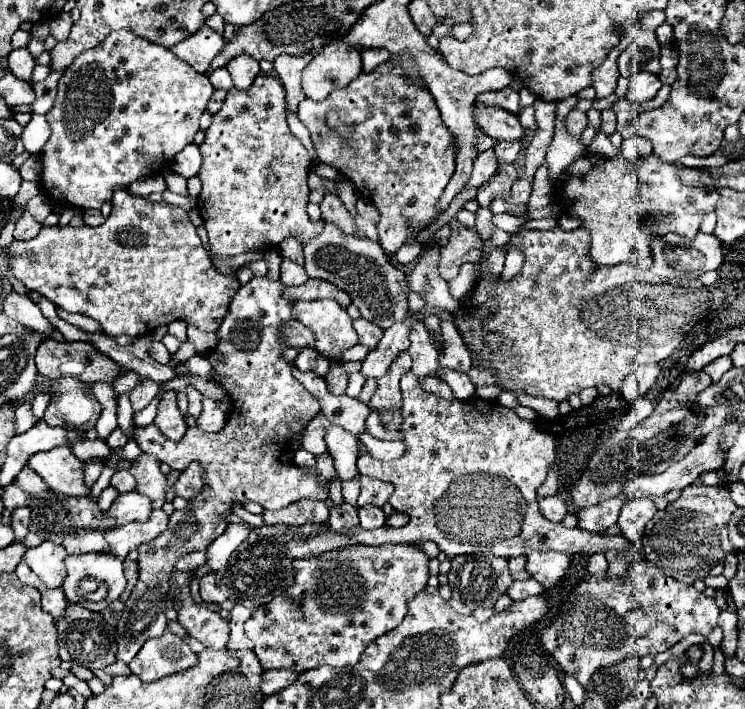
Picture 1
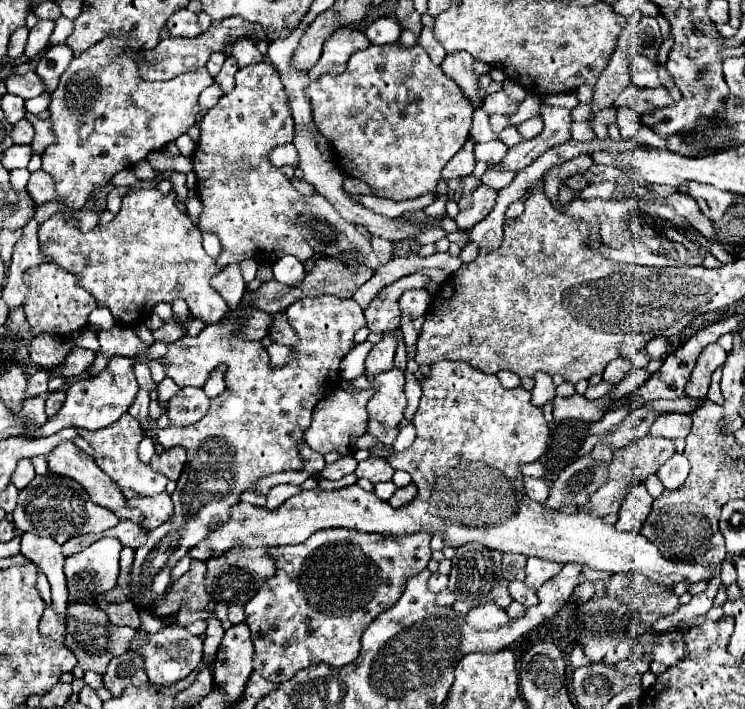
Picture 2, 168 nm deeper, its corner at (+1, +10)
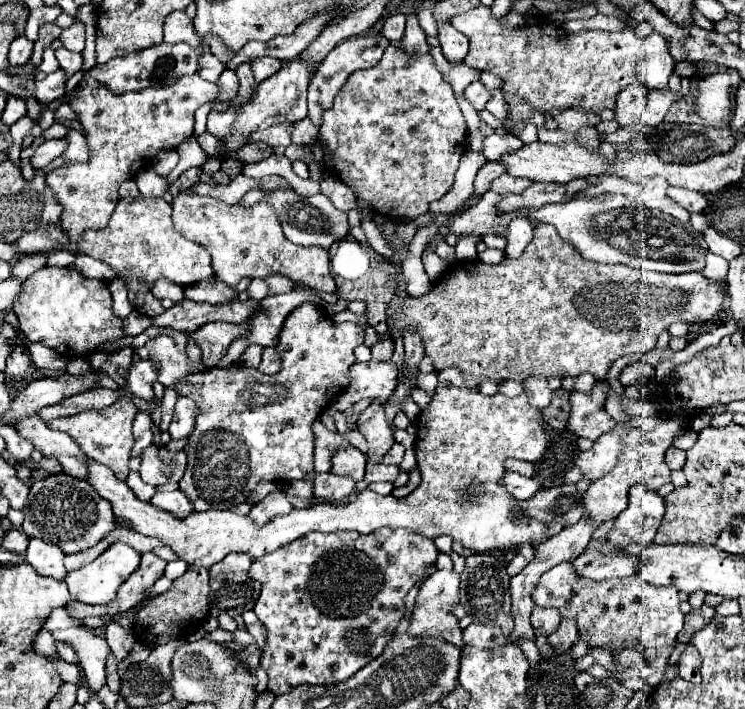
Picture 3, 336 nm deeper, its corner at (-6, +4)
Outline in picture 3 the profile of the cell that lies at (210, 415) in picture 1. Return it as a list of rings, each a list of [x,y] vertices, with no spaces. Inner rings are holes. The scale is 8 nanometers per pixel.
[[[179,398],[177,404],[175,404],[175,414],[173,414],[173,420],[169,424],[169,434],[173,440],[179,440],[179,438],[187,438],[193,428],[195,428],[195,404],[191,402],[191,398]]]

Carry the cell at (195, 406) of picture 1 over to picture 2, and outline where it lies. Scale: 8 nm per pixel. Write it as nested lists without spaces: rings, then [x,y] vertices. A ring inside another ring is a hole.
[[[164,378],[160,384],[158,384],[158,398],[160,400],[170,400],[176,392],[180,392],[182,388],[176,384],[176,382],[172,382],[170,378]]]

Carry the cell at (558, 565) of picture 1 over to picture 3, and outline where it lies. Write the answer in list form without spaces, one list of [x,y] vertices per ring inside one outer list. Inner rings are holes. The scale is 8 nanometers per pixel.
[[[561,562],[541,576],[533,590],[533,602],[541,608],[559,610],[561,618],[575,620],[577,632],[587,646],[611,648],[615,644],[633,648],[659,674],[669,668],[669,658],[677,648],[677,636],[683,630],[685,618],[679,610],[675,586],[651,586],[637,574],[595,582],[581,578],[571,562]]]

